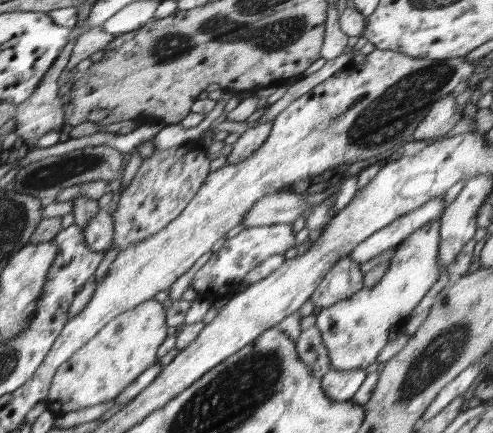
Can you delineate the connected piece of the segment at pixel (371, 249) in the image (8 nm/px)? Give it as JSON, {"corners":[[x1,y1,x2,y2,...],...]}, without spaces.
{"corners":[[441,194,426,201,424,206,403,214,384,228,373,232,370,237,354,247,348,257,361,265,368,260,372,260,374,256,382,254,382,252,398,247,415,230,431,220,440,218,444,212,442,207,443,196,444,194]]}

